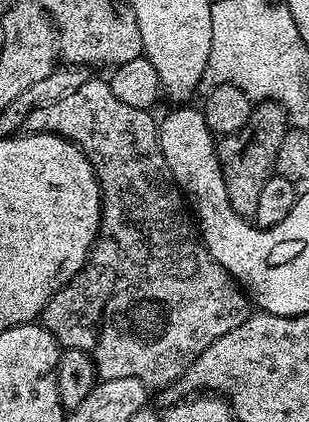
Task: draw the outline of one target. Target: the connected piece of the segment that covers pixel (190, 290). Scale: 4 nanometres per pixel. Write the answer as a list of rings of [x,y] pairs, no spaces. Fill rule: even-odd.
[[[90,80],[87,84],[83,84],[83,88],[71,92],[71,96],[63,96],[63,100],[55,100],[55,104],[47,104],[43,108],[35,108],[35,112],[27,116],[24,129],[30,134],[57,134],[60,138],[73,142],[93,165],[93,171],[97,173],[97,179],[101,185],[101,226],[97,230],[97,240],[89,252],[89,261],[69,283],[61,290],[54,292],[53,299],[45,305],[43,311],[45,329],[53,333],[55,340],[62,348],[87,352],[91,355],[93,363],[97,366],[98,379],[134,378],[147,388],[153,388],[153,386],[164,388],[172,386],[178,378],[181,378],[183,372],[191,368],[193,361],[208,346],[215,344],[215,340],[219,340],[219,336],[227,336],[231,328],[239,328],[239,324],[243,324],[243,320],[251,313],[251,302],[245,291],[229,277],[229,273],[209,255],[208,248],[201,241],[194,219],[187,209],[185,196],[167,168],[167,160],[163,156],[161,147],[159,122],[156,117],[153,119],[153,116],[150,111],[130,108],[127,104],[123,104],[123,100],[115,100],[115,92],[111,92],[108,81]]]

